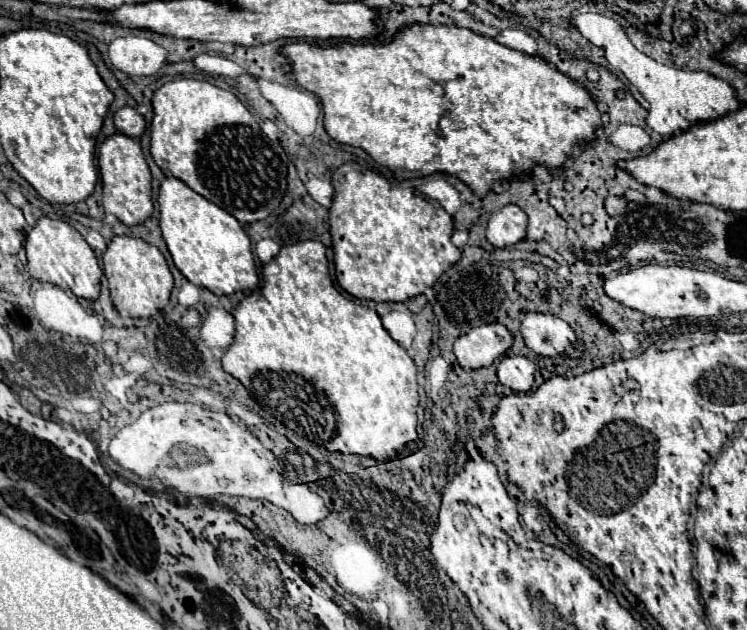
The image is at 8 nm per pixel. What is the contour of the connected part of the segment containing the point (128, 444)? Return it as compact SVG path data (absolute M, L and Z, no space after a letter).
M166 402L146 410L134 424L124 426L108 446L110 458L122 466L124 470L134 472L136 476L156 478L164 486L176 488L180 494L196 496L196 498L210 498L216 494L226 496L246 496L246 498L264 498L272 504L286 508L300 524L316 524L318 520L326 518L330 510L324 506L322 498L306 488L306 484L290 484L284 478L282 468L274 454L260 444L256 436L252 436L244 426L232 422L232 418L224 412L204 410L198 404L190 402Z

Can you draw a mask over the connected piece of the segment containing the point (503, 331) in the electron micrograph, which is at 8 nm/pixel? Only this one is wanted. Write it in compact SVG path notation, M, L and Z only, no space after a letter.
M483 324L454 342L454 354L464 368L484 368L512 346L514 336L504 324Z

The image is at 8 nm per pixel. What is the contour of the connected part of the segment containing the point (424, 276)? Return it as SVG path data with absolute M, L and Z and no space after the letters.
M348 162L342 164L334 174L332 174L332 184L334 184L334 202L330 206L330 234L332 234L332 246L334 246L334 264L336 264L336 280L342 286L342 290L346 290L350 296L360 298L360 300L374 300L374 302L406 302L418 294L422 294L426 288L434 286L436 280L452 266L460 260L462 252L458 248L454 248L454 244L450 242L450 236L454 232L454 222L452 216L440 206L440 202L428 198L428 196L418 196L414 194L412 188L402 188L398 184L390 184L384 176L372 172L372 170L360 170L356 164Z

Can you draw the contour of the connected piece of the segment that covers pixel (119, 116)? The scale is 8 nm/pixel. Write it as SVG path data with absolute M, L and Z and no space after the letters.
M124 106L114 114L114 124L116 124L118 132L122 132L130 138L140 138L144 128L146 128L144 118L130 106Z

